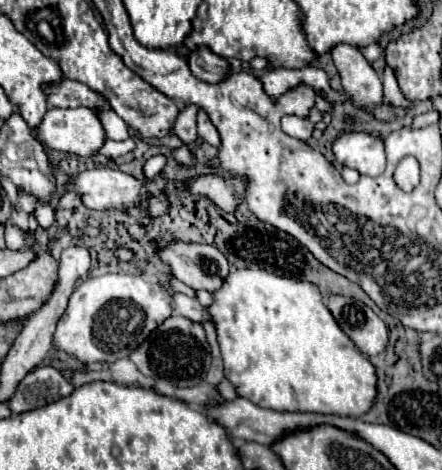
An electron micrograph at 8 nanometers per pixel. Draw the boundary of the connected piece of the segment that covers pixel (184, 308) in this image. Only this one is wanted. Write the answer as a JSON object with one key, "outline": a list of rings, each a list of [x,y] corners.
{"outline":[[[173,294],[173,312],[193,322],[211,322],[209,312],[195,298],[189,298],[183,294]]]}

